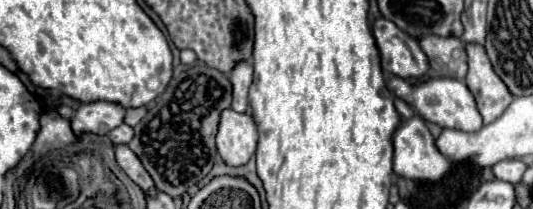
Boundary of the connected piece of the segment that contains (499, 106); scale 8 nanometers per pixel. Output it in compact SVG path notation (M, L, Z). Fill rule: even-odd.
M467 43L465 51L469 63L465 85L469 87L469 91L477 101L483 125L489 125L507 109L507 105L513 101L513 95L507 91L505 83L493 71L483 45Z

